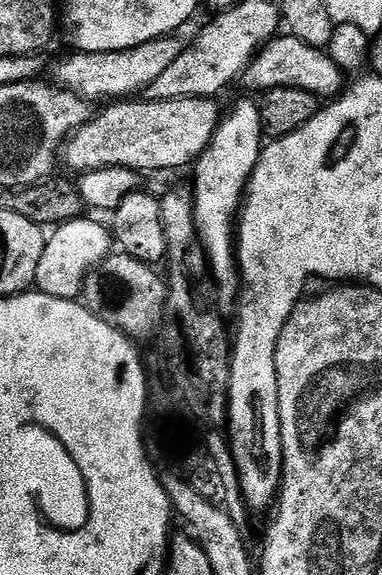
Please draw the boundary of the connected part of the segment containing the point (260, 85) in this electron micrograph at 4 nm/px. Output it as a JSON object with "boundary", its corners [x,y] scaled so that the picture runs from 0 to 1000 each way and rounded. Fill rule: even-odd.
{"boundary":[[[723,63],[668,96],[668,103],[647,115],[647,123],[634,129],[631,143],[652,155],[678,157],[678,160],[715,155],[788,155],[825,163],[838,174],[874,174],[901,155],[903,137],[898,136],[903,136],[901,123],[866,103],[856,87],[832,87],[759,63]]]}

